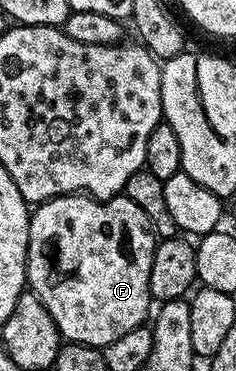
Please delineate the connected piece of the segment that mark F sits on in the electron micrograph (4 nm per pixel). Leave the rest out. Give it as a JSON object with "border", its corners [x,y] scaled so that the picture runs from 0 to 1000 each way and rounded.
{"border":[[[369,523],[250,528],[148,553],[131,563],[119,596],[127,598],[127,631],[119,633],[119,752],[110,765],[178,814],[178,825],[195,825],[195,836],[229,857],[254,903],[275,919],[309,927],[377,927],[436,943],[466,922],[483,922],[483,911],[504,911],[513,900],[538,900],[547,889],[597,881],[631,860],[636,833],[653,819],[636,792],[636,717],[669,639],[648,625],[644,601],[627,596],[619,577],[602,577],[602,566],[585,566],[585,555],[568,555],[568,544],[551,544],[542,528],[496,523],[470,539],[398,539]]]}

